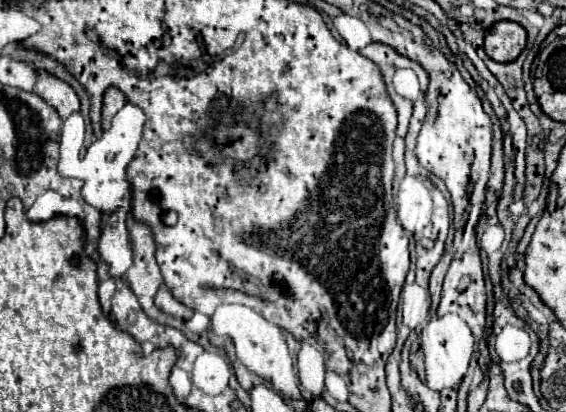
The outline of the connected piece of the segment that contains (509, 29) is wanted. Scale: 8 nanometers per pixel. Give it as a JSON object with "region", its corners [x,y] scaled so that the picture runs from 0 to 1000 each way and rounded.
{"region":[[[880,51],[859,75],[855,124],[880,153],[908,148],[929,114],[929,75],[908,51]]]}

